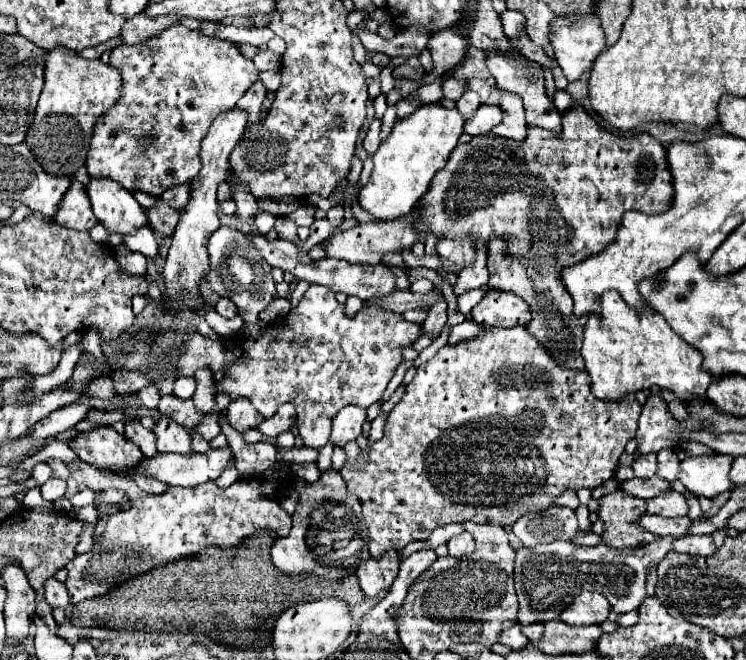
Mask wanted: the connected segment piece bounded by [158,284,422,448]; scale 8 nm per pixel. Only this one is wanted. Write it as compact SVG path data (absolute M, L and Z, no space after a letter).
M310 284L300 304L294 310L290 310L290 314L282 322L274 322L268 328L264 328L258 340L246 338L236 350L226 350L222 342L210 340L198 332L186 332L184 334L186 350L180 352L178 358L174 358L176 366L170 366L168 360L162 358L158 362L158 370L162 372L162 368L166 366L168 370L176 370L178 376L194 376L198 368L210 366L216 378L216 392L226 392L230 394L232 400L240 396L250 398L256 410L264 418L270 418L278 404L292 402L298 414L298 434L302 436L304 444L310 448L320 448L330 438L332 418L338 414L338 410L342 410L348 404L358 404L362 408L368 408L370 404L382 398L398 364L404 360L402 346L410 346L420 334L422 334L420 326L412 322L404 322L400 314L386 312L376 306L362 308L354 318L346 318L344 306L336 302L332 290L320 284Z

